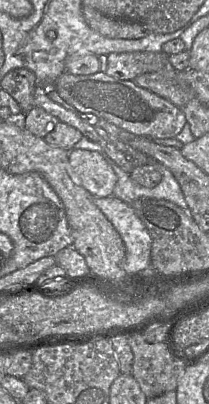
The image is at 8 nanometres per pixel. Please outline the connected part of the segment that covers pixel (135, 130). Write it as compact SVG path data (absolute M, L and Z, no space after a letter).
M105 72L91 75L62 73L54 89L67 103L82 113L91 113L136 136L151 139L175 138L187 120L185 114L168 100L137 86L132 80L119 80Z

